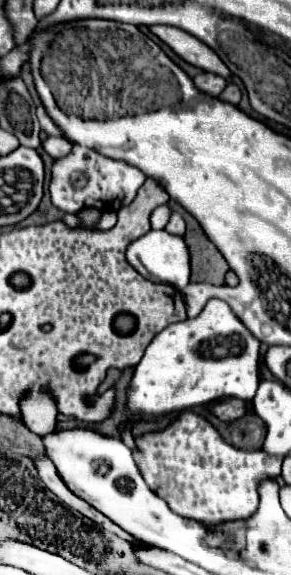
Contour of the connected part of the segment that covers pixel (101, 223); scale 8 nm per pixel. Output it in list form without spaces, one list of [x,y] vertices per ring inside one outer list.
[[[105,211],[105,213],[101,213],[101,217],[99,217],[99,221],[93,225],[93,229],[107,231],[107,229],[115,227],[115,223],[117,223],[117,213],[115,213],[115,211]]]

